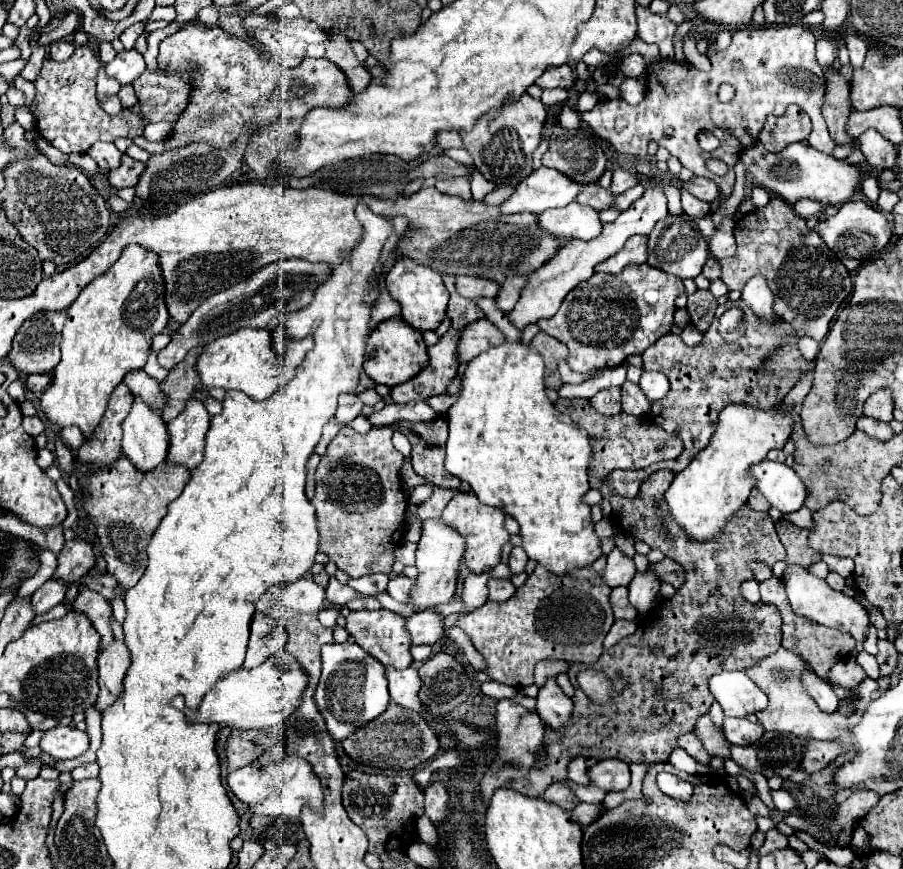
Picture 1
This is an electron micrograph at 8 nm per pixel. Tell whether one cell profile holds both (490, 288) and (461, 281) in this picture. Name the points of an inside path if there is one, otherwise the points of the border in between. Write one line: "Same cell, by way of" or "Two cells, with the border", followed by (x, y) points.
Same cell, by way of (489, 286)

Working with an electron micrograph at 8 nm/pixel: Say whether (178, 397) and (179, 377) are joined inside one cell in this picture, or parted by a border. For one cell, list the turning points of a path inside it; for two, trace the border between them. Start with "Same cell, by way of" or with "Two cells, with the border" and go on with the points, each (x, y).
Same cell, by way of (182, 387)

